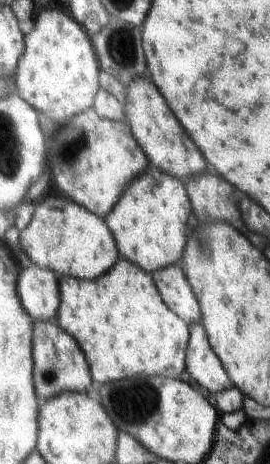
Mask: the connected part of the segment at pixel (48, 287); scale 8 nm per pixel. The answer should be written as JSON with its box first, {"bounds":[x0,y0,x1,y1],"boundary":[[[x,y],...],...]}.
{"bounds":[17,263,62,324],"boundary":[[[31,263],[22,269],[17,285],[20,301],[31,317],[57,324],[62,299],[59,277],[53,271]]]}

